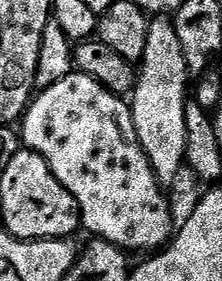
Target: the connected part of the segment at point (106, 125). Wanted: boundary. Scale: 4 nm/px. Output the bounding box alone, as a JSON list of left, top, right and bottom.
[22,71,174,251]

